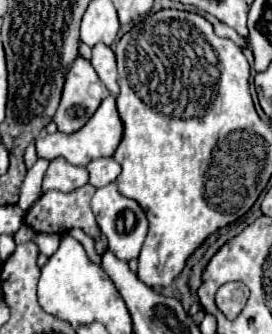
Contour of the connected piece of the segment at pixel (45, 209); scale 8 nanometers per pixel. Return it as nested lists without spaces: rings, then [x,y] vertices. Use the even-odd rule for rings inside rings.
[[[83,185],[83,187],[79,187],[79,189],[75,189],[75,191],[71,191],[71,193],[63,193],[63,191],[47,191],[45,195],[41,195],[41,199],[29,209],[29,213],[27,213],[27,219],[25,219],[25,223],[27,225],[33,225],[33,229],[37,229],[37,231],[41,231],[41,233],[59,233],[59,231],[69,231],[69,229],[73,229],[73,227],[81,227],[87,235],[91,235],[93,239],[95,239],[95,249],[97,249],[97,253],[101,253],[103,249],[105,249],[105,235],[101,235],[101,231],[99,231],[99,227],[97,227],[97,221],[95,221],[95,215],[93,215],[93,211],[91,211],[91,207],[89,207],[89,203],[91,203],[91,197],[93,197],[93,193],[95,193],[95,187],[93,185]]]

